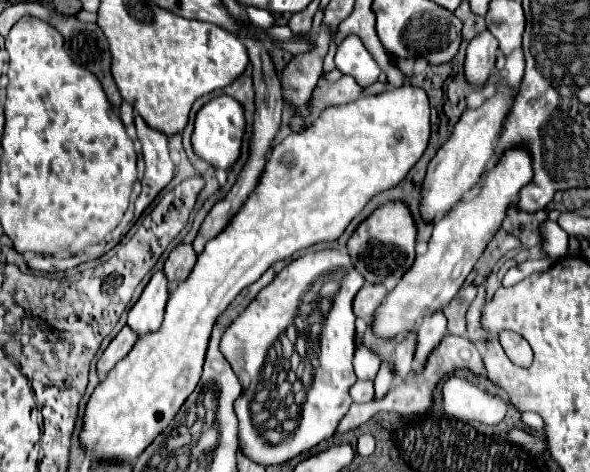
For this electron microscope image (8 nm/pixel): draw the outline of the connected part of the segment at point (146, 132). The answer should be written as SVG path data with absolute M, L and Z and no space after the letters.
M135 114L137 138L143 144L143 158L145 158L145 176L141 180L143 190L134 203L134 224L143 214L143 210L157 198L157 194L173 180L173 160L167 148L167 136L159 130L153 130Z

